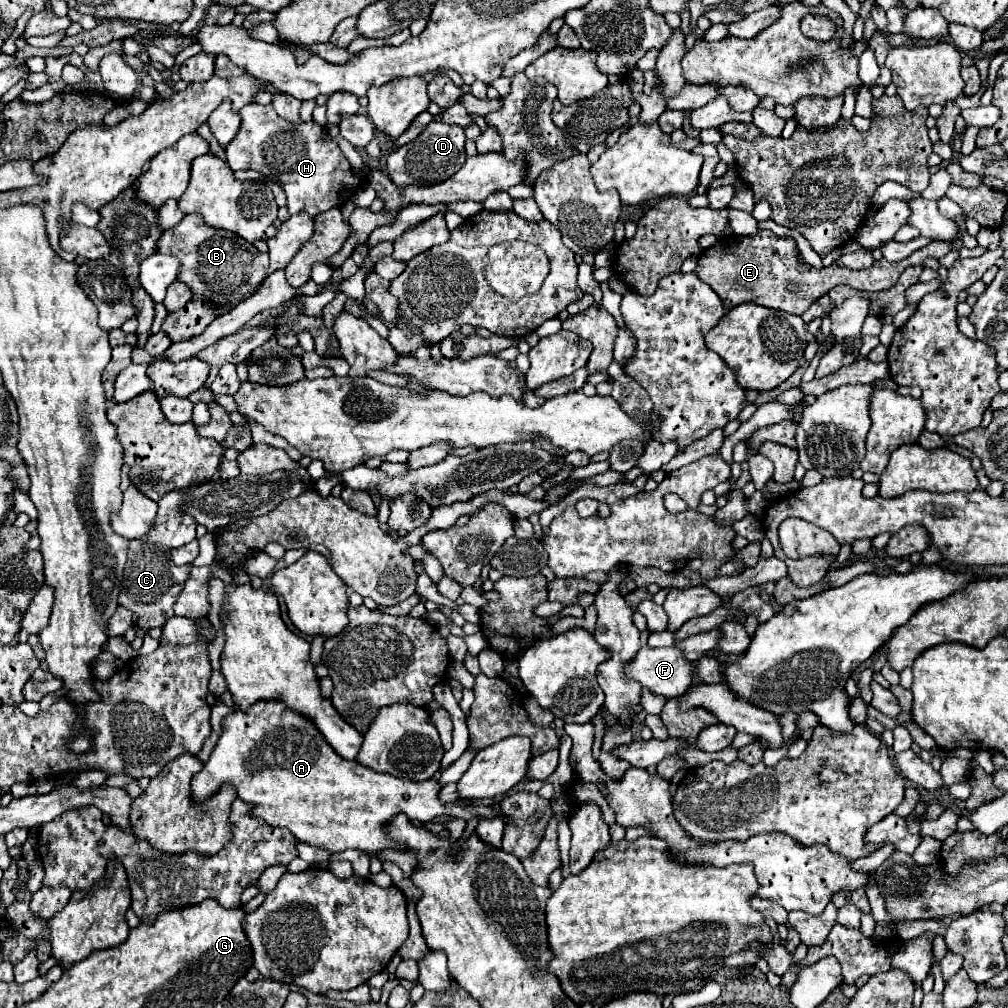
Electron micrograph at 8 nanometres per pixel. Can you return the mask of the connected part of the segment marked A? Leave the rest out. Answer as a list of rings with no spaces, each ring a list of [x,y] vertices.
[[[273,700],[257,702],[249,712],[239,712],[233,710],[221,720],[221,734],[219,740],[205,762],[203,770],[197,772],[191,780],[191,798],[197,804],[203,804],[213,796],[223,784],[231,784],[237,790],[237,796],[243,802],[249,802],[253,806],[251,816],[263,818],[267,824],[287,828],[295,834],[297,840],[301,842],[311,842],[319,848],[325,848],[329,852],[343,852],[347,848],[355,848],[367,854],[381,852],[385,848],[401,848],[397,846],[381,826],[393,818],[395,814],[403,812],[409,816],[409,820],[419,820],[419,824],[433,822],[435,816],[451,816],[451,818],[493,818],[499,816],[495,814],[489,806],[479,806],[479,808],[461,808],[461,800],[445,804],[439,800],[439,784],[435,780],[425,780],[425,782],[411,782],[411,780],[401,780],[389,774],[379,774],[373,772],[371,768],[359,764],[359,762],[349,762],[343,760],[329,748],[325,738],[317,734],[313,724],[305,720],[303,716],[297,716],[297,712],[289,712],[283,704],[277,704]]]

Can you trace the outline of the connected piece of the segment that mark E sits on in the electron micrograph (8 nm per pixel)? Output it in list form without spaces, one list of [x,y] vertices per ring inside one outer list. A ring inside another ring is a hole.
[[[759,230],[753,236],[725,236],[715,246],[703,250],[697,260],[695,274],[699,280],[703,280],[715,290],[715,294],[721,298],[727,310],[743,302],[755,302],[767,308],[791,314],[803,314],[811,306],[811,302],[827,294],[837,284],[847,284],[855,290],[869,290],[869,292],[887,290],[897,282],[897,278],[907,266],[923,264],[927,258],[941,260],[951,250],[953,246],[949,242],[933,240],[931,244],[915,250],[911,256],[907,256],[901,262],[887,262],[885,258],[881,258],[875,260],[873,266],[865,270],[847,270],[847,268],[837,268],[835,264],[821,270],[815,268],[805,270],[799,264],[793,238],[779,238],[771,230]]]

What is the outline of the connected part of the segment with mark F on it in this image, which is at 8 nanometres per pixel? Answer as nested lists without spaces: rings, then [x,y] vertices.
[[[643,646],[637,656],[625,664],[629,680],[639,682],[661,698],[683,696],[693,678],[693,666],[685,660],[677,646],[649,648]]]

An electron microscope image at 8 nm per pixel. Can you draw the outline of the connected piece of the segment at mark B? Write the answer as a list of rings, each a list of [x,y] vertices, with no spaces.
[[[185,216],[177,226],[165,232],[157,242],[157,252],[179,258],[181,270],[177,280],[189,286],[193,300],[209,300],[209,304],[215,306],[253,296],[267,276],[269,264],[269,256],[259,252],[253,244],[233,232],[205,226],[201,216]]]

